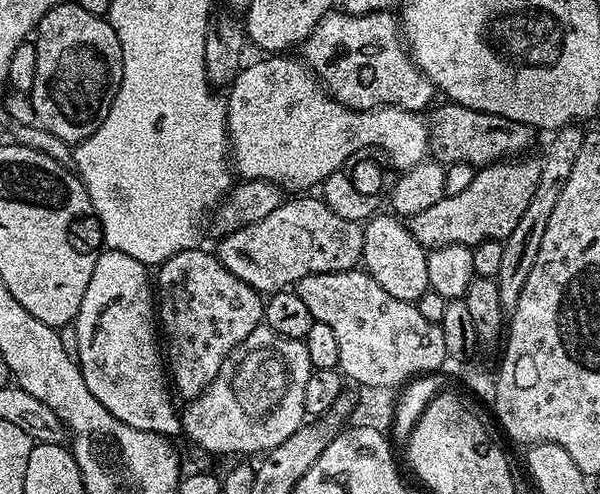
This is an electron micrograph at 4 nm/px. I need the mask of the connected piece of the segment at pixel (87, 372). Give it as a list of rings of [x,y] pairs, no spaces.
[[[114,248],[102,251],[95,262],[95,270],[91,270],[91,282],[87,282],[87,294],[83,294],[83,306],[79,306],[75,325],[79,338],[81,376],[95,398],[115,418],[135,430],[154,432],[166,438],[178,435],[181,432],[181,418],[178,409],[173,409],[174,397],[171,395],[162,349],[161,352],[157,349],[159,328],[155,323],[155,288],[151,283],[150,269],[131,258],[131,254],[123,254]]]

